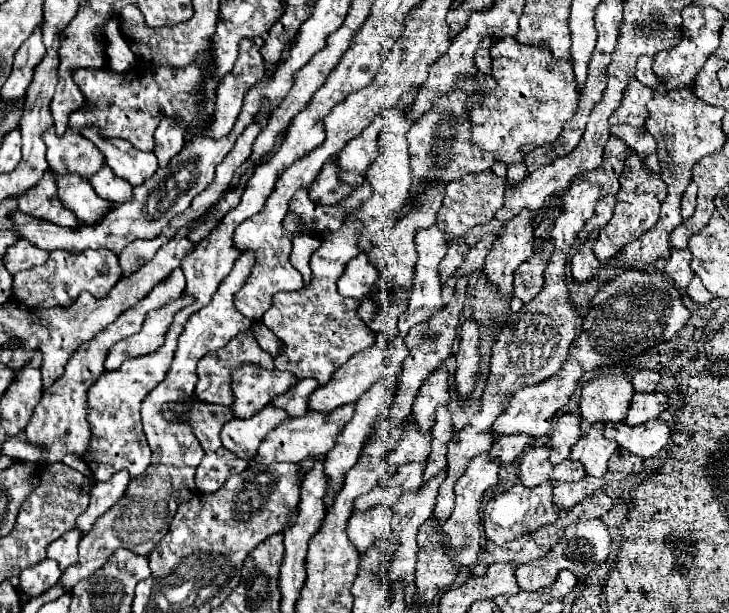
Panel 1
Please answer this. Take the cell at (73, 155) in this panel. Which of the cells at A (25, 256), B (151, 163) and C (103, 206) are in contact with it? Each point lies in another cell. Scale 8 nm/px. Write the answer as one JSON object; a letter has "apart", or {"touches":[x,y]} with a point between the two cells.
{"A":"apart","B":{"touches":[95,145]},"C":{"touches":[72,174]}}

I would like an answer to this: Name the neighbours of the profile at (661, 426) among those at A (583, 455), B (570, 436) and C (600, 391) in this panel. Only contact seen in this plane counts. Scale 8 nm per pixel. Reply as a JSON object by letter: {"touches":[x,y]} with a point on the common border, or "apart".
{"A":{"touches":[608,437]},"B":"apart","C":{"touches":[615,420]}}

